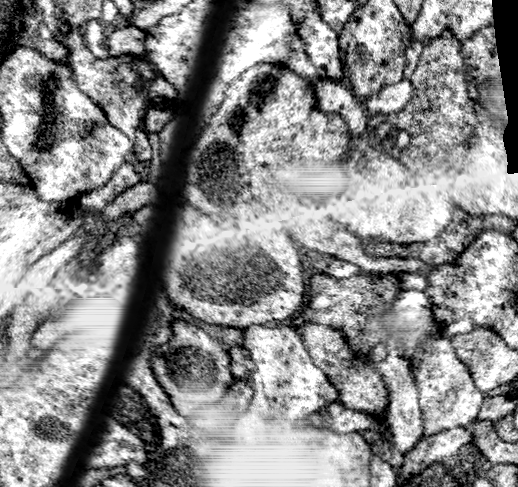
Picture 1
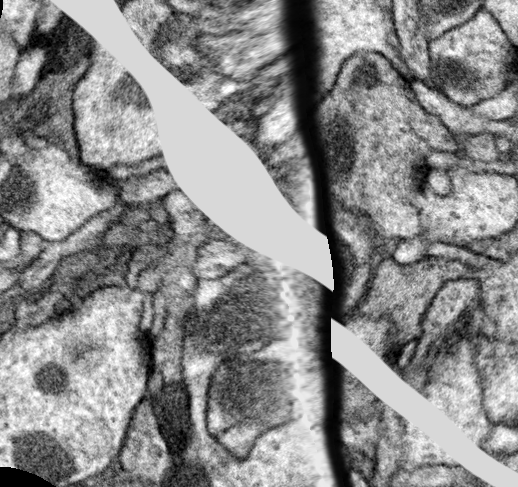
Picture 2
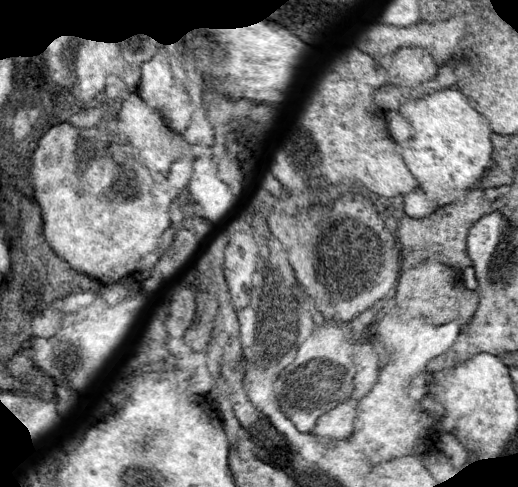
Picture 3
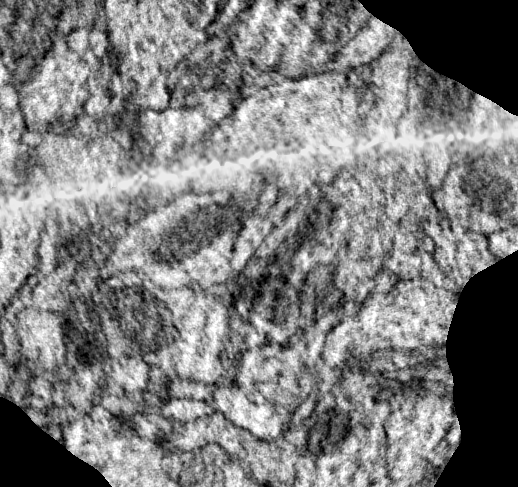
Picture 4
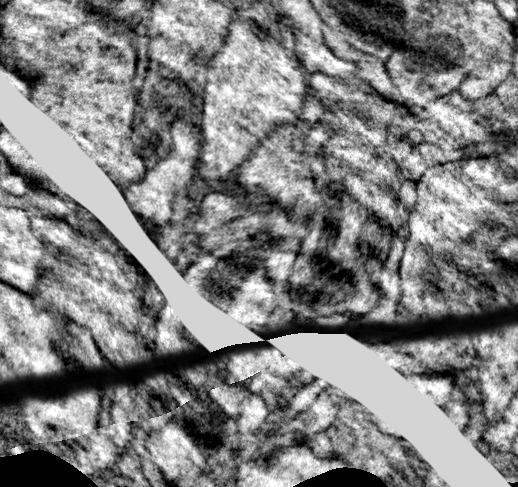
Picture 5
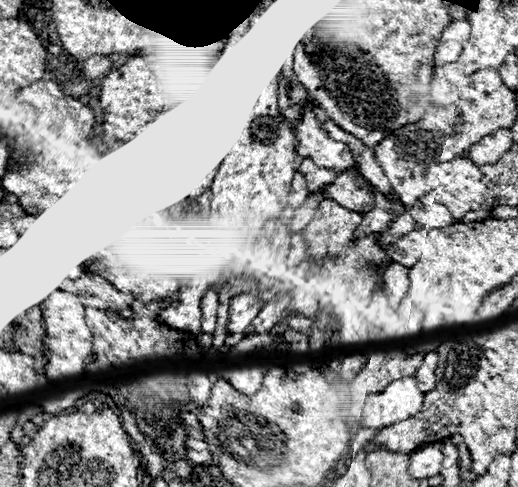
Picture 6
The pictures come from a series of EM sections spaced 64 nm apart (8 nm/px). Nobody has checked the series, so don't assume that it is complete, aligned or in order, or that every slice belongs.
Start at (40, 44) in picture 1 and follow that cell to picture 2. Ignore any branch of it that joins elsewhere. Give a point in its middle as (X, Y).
(179, 3)

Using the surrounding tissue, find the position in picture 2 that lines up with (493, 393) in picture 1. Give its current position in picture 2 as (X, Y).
(498, 419)

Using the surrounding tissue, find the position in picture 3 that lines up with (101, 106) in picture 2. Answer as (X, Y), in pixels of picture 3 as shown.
(79, 233)

